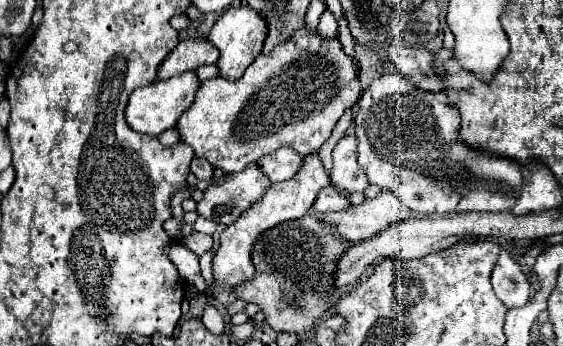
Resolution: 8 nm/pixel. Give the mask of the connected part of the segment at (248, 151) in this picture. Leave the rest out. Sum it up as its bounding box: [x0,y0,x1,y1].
[175,29,361,173]

